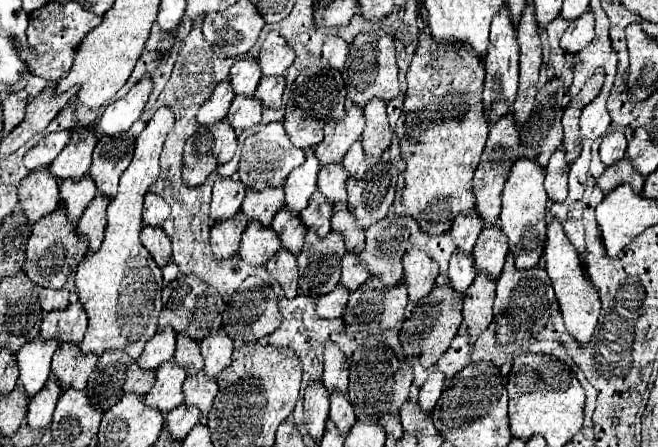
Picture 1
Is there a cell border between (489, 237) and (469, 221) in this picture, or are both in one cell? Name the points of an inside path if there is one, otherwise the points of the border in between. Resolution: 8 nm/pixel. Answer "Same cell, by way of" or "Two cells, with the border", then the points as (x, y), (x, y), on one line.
Two cells, with the border (473, 252), (474, 244), (476, 243), (476, 240), (478, 239), (480, 232), (482, 232), (482, 230), (485, 227)

